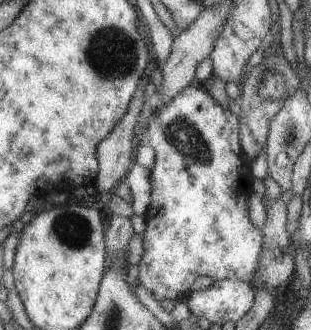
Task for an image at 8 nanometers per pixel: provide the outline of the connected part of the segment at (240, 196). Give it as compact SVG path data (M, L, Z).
M189 87L182 89L176 93L169 103L166 103L161 108L158 108L148 118L147 128L145 129L145 142L154 150L155 161L154 167L150 170L150 204L145 215L145 231L142 233L143 239L143 255L138 263L139 275L135 283L140 283L144 286L159 302L165 298L175 300L176 296L182 294L182 301L188 295L188 291L194 280L199 276L210 277L211 280L237 280L243 283L250 283L253 279L253 274L260 258L260 251L263 241L263 236L259 227L254 226L249 219L249 214L246 208L248 195L252 192L253 176L248 167L248 159L242 153L238 143L238 123L240 118L232 114L228 109L224 110L220 105L217 105L210 95L200 89L200 87Z

